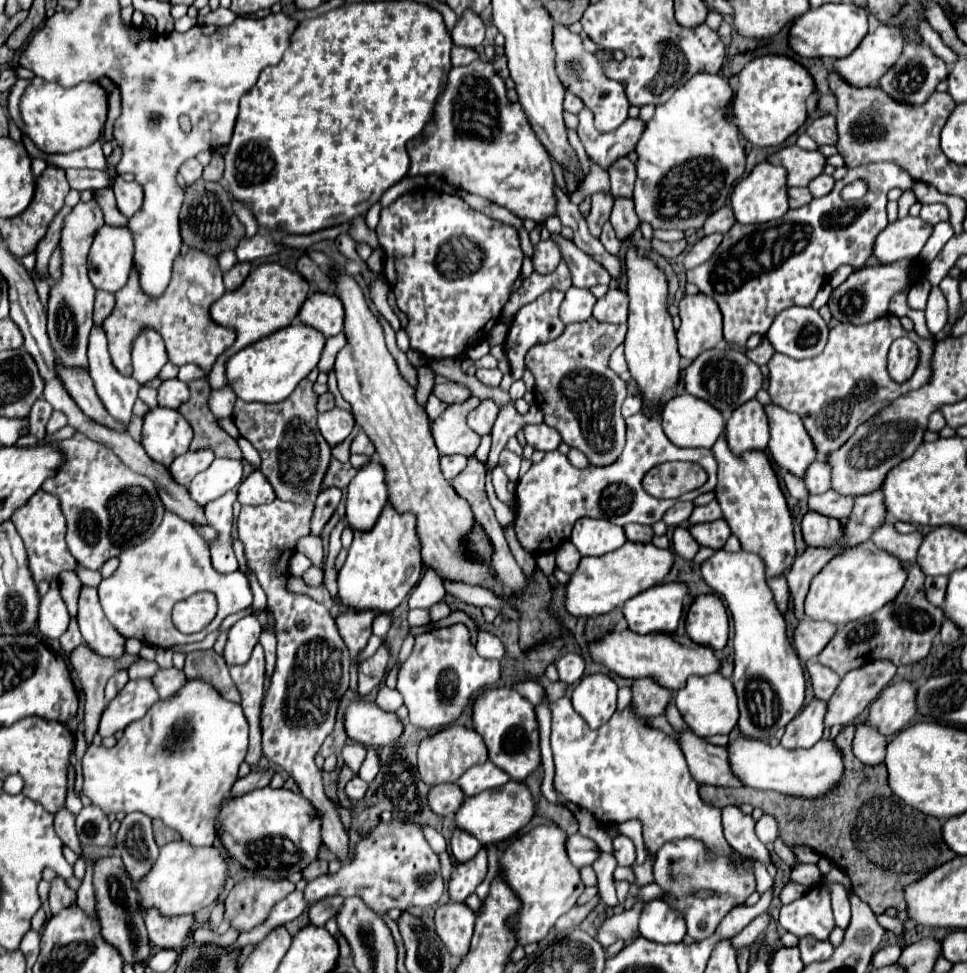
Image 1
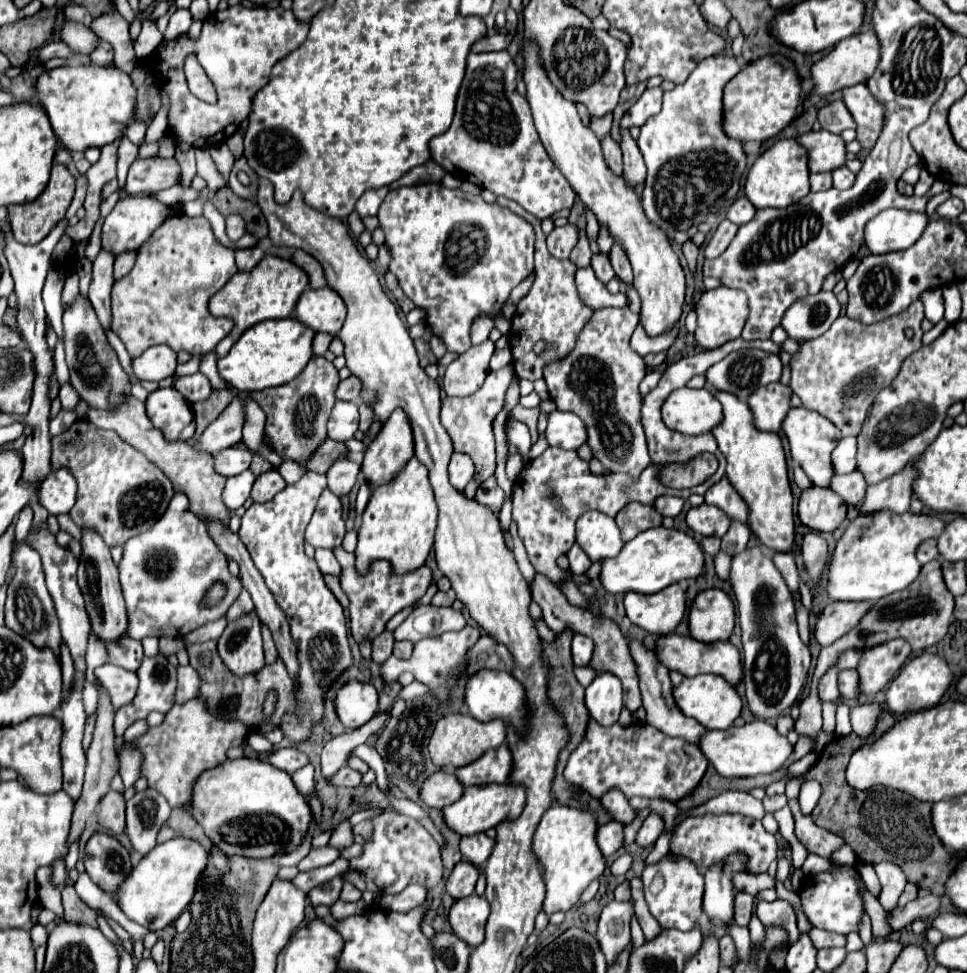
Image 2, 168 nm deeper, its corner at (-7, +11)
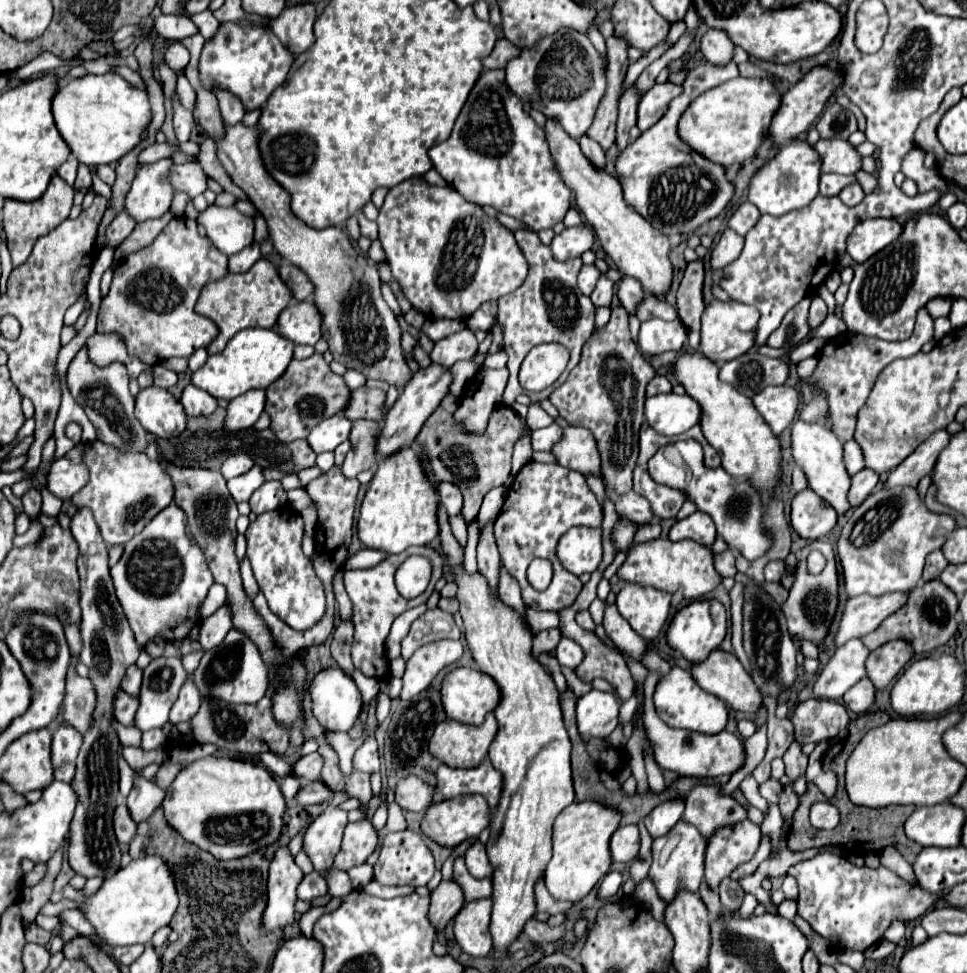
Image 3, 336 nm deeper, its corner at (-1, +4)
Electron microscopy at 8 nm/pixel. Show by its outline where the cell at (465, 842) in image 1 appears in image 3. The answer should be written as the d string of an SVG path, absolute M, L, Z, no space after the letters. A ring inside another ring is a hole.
M476 840L464 854L464 860L466 860L466 866L470 870L472 876L476 878L488 878L492 874L492 866L486 858L486 848L480 840Z

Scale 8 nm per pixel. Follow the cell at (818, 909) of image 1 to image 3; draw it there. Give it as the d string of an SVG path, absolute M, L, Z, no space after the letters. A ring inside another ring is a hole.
M830 852L814 856L814 862L794 864L788 874L798 880L797 913L810 922L820 936L832 940L830 944L860 952L878 942L894 918L902 918L906 922L914 920L942 896L922 892L918 886L908 888L894 872L884 866L878 870L870 870L866 866L858 868L844 856Z

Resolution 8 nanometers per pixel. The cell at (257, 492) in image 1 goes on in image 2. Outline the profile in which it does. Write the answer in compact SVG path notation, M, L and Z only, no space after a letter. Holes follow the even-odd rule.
M274 469L266 471L256 479L256 483L252 487L252 499L256 503L266 503L276 493L280 493L284 487L286 487L286 481L282 479L282 475L278 471L274 471Z

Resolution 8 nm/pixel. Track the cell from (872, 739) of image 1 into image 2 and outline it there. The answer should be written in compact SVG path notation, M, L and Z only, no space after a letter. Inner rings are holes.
M866 703L866 705L850 705L850 721L852 721L852 731L860 737L868 737L876 725L876 719L880 715L880 705Z

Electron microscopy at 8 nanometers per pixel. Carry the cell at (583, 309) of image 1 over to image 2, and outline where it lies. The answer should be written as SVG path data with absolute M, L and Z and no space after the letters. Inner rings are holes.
M580 267L576 271L576 287L578 287L580 297L584 297L584 301L588 301L588 305L592 305L594 309L628 305L628 299L624 293L612 295L612 293L608 293L608 289L604 285L600 285L598 277L592 273L592 267Z

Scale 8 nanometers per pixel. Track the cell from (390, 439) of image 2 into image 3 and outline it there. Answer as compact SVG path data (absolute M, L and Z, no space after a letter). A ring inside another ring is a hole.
M434 362L428 368L420 368L418 372L414 372L412 380L406 384L406 390L400 394L400 398L396 400L396 404L386 414L384 428L378 434L376 452L378 452L380 458L386 458L386 456L390 456L394 452L400 452L402 448L408 448L408 446L412 446L416 442L416 436L418 436L422 424L436 410L436 406L440 404L440 400L448 394L448 386L450 386L450 374L448 374L448 370L440 368Z

